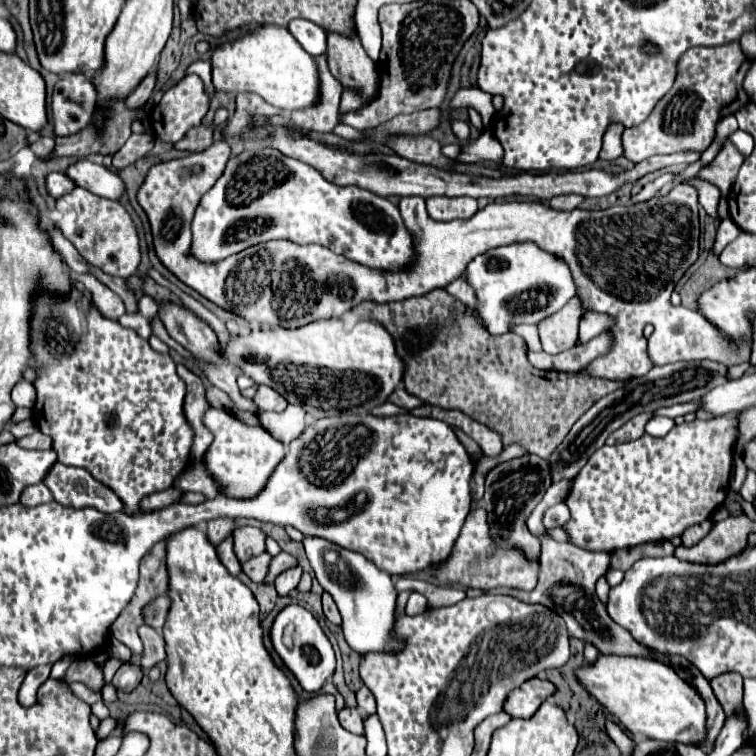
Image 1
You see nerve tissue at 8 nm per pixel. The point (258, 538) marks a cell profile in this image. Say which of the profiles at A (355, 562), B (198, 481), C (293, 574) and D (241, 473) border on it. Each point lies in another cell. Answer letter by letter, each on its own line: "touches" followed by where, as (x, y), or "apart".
A: apart
B: apart
C: apart
D: apart

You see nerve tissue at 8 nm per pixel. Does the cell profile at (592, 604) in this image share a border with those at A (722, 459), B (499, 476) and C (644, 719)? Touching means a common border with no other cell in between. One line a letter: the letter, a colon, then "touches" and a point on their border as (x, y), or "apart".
A: touches (587, 549)
B: touches (531, 531)
C: touches (626, 655)

